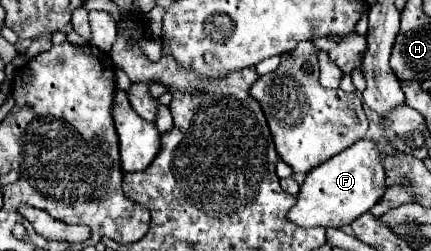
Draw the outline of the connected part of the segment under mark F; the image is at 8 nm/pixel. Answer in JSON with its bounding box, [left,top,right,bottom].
[287,140,385,228]

